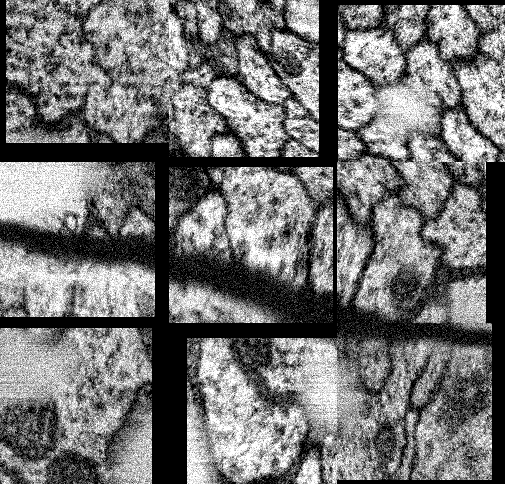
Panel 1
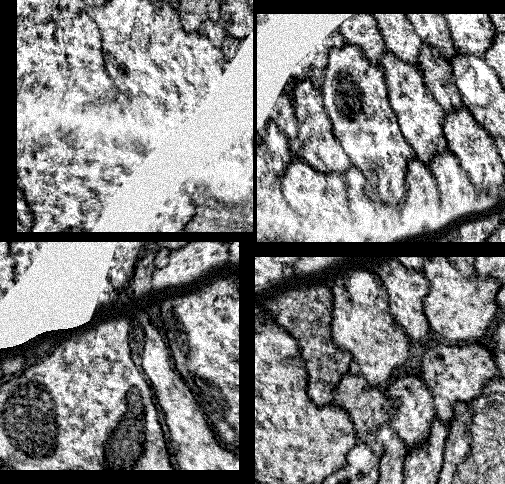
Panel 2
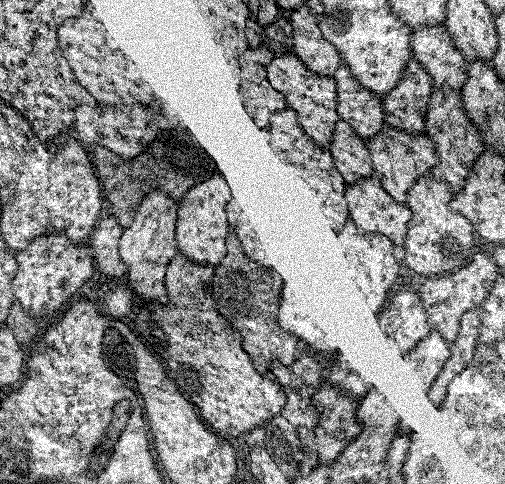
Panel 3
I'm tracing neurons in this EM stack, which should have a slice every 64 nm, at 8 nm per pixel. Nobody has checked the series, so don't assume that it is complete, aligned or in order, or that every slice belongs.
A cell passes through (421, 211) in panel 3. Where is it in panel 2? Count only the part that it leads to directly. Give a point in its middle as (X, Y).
(460, 309)

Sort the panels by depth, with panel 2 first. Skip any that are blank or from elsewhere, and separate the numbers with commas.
2, 1, 3

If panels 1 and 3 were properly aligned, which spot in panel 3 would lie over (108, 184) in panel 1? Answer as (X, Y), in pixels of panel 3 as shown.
(128, 183)

